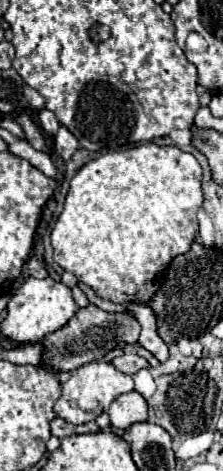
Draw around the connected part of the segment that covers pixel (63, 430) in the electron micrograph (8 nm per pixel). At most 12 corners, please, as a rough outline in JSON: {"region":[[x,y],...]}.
{"region":[[56,417],[52,435],[62,439],[76,433],[88,433],[86,425],[72,425]]}

